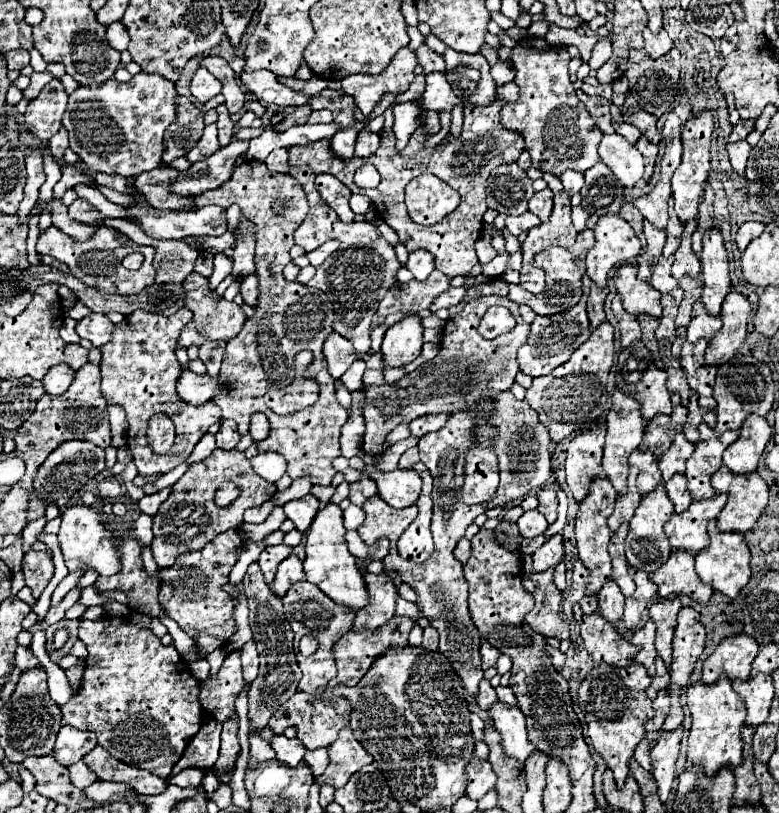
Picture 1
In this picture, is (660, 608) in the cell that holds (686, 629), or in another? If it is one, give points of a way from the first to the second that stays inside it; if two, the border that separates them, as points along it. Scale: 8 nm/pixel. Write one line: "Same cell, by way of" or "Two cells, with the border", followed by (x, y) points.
Two cells, with the border (669, 666), (669, 664), (671, 664), (672, 662), (673, 638), (677, 625), (677, 616), (678, 613), (681, 611), (681, 606)

